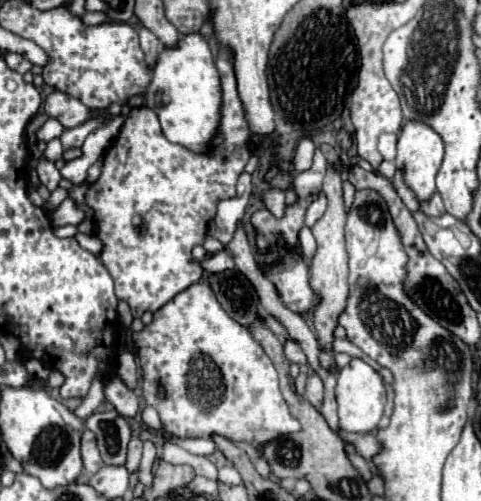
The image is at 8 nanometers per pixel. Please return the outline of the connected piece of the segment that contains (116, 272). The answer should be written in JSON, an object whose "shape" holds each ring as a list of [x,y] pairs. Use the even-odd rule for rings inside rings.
{"shape":[[[220,46],[216,68],[220,72],[224,100],[220,130],[214,138],[214,150],[210,154],[196,154],[180,144],[168,142],[162,134],[154,110],[146,106],[132,108],[122,132],[116,136],[114,144],[104,156],[104,168],[100,178],[94,184],[90,184],[90,190],[86,194],[88,206],[94,208],[98,238],[104,244],[100,260],[114,278],[116,298],[126,300],[130,304],[134,318],[140,318],[146,310],[156,312],[178,292],[186,290],[188,286],[200,280],[202,268],[196,262],[192,262],[192,248],[204,242],[208,222],[214,218],[218,202],[236,196],[236,180],[244,172],[244,166],[250,158],[250,128],[246,122],[242,100],[236,90],[236,74],[230,48]]]}

